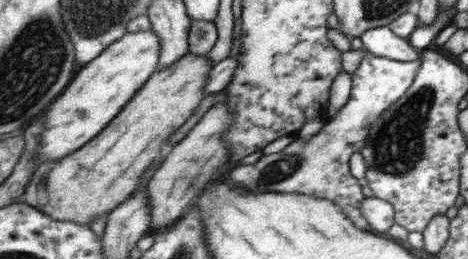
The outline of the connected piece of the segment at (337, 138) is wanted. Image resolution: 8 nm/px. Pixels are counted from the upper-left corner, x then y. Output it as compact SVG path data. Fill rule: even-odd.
M366 52L356 71L351 75L350 99L316 135L310 137L309 141L300 141L300 138L295 136L294 142L282 152L263 155L255 163L236 167L230 173L232 183L244 187L246 191L282 191L289 194L316 195L322 199L332 200L343 209L344 215L355 223L355 227L370 231L371 227L363 216L364 195L358 185L358 179L350 175L348 161L350 155L362 149L371 125L411 88L420 64L420 59L396 61Z

